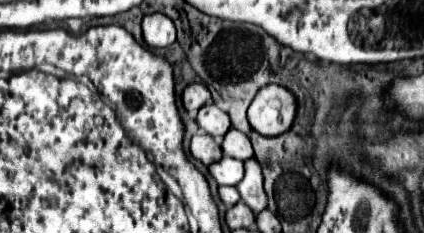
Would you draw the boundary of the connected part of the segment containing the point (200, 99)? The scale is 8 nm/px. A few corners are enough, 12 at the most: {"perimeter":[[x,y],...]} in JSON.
{"perimeter":[[189,84],[181,96],[189,116],[209,102],[203,84]]}

